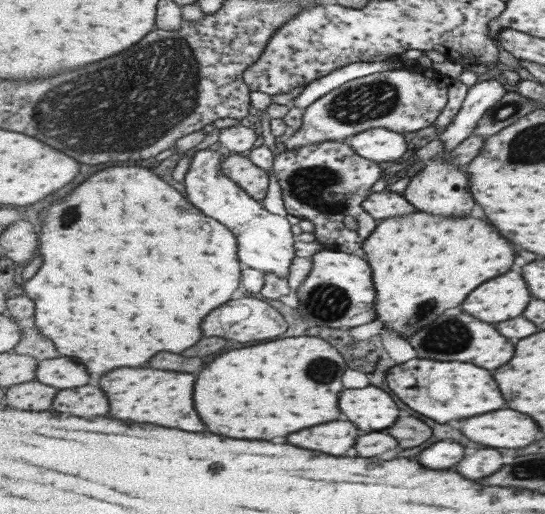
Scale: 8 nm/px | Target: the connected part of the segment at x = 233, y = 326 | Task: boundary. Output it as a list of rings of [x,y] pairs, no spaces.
[[[242,297],[235,299],[235,302],[227,302],[227,306],[219,306],[211,318],[207,318],[207,326],[203,326],[205,336],[221,336],[227,340],[237,342],[259,342],[259,340],[274,340],[281,334],[285,334],[289,323],[285,322],[283,314],[267,304],[263,300],[254,297]]]

